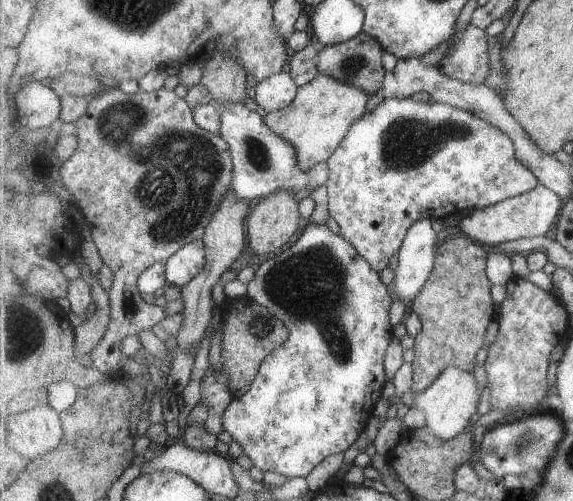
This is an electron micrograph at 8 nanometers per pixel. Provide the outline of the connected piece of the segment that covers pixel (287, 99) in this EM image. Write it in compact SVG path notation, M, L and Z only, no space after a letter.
M278 72L258 82L254 100L266 112L278 111L288 107L296 99L299 85L290 73Z

